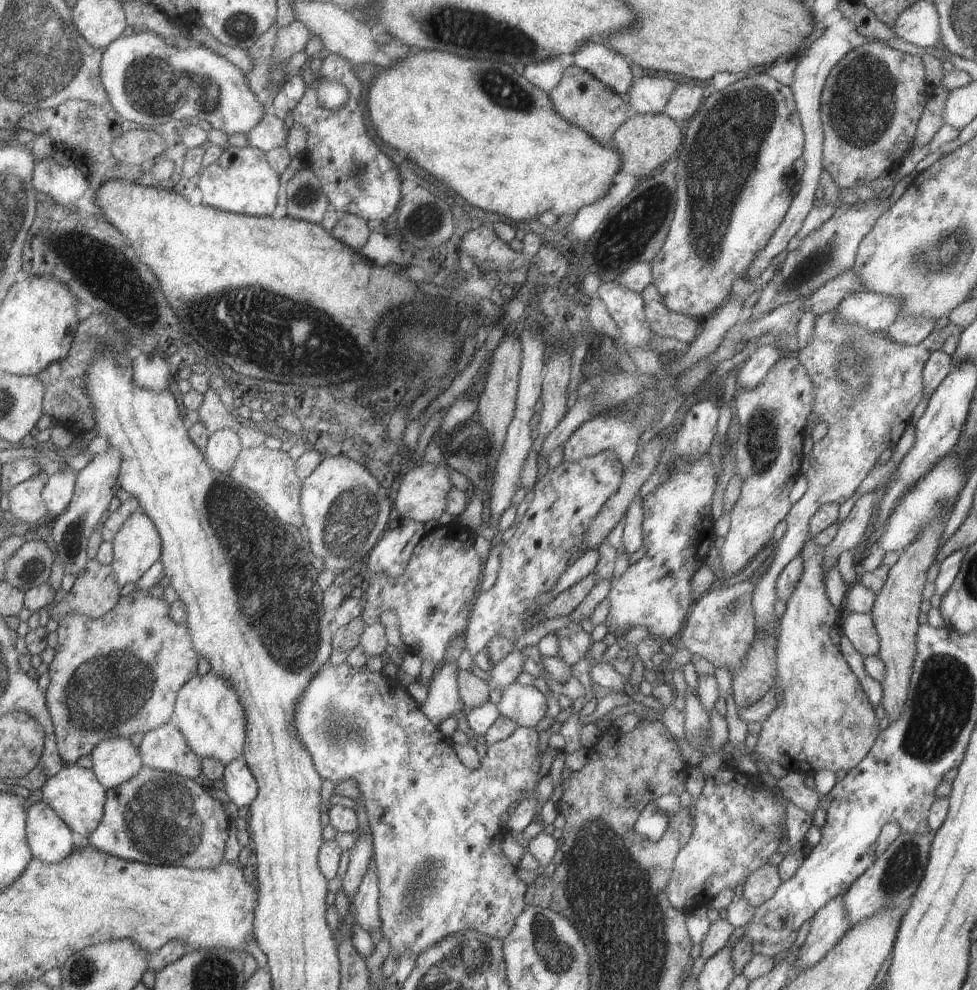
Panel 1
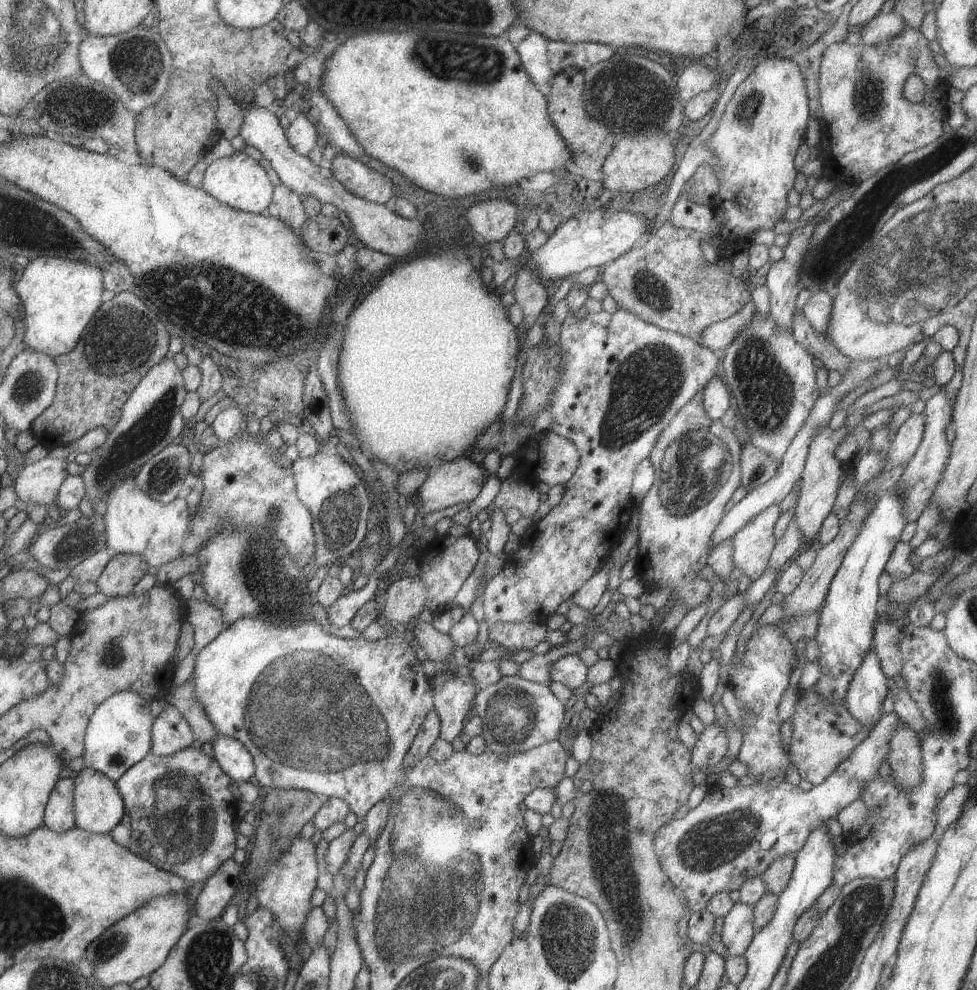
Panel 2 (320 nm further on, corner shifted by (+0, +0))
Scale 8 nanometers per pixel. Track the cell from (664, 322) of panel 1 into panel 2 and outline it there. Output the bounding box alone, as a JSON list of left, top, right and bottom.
[599,220,752,343]

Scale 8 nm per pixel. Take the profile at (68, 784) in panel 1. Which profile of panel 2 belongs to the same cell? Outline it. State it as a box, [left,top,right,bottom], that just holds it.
[73,768,124,833]

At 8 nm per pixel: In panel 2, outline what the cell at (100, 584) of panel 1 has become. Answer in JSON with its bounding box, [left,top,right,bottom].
[96,553,148,598]

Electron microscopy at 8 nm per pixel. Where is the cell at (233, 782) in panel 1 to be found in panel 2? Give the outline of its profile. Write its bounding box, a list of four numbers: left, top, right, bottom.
[211,733,255,783]

